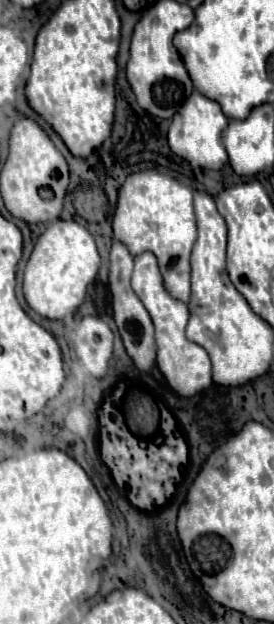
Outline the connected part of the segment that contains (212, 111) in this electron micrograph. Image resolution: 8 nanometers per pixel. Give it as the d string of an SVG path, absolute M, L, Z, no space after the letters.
M193 91L191 97L181 105L181 111L173 115L173 121L169 125L169 147L175 155L187 159L193 167L203 169L221 169L227 163L225 147L221 147L221 131L225 129L225 123L229 119L223 115L221 107L201 95L199 91Z

